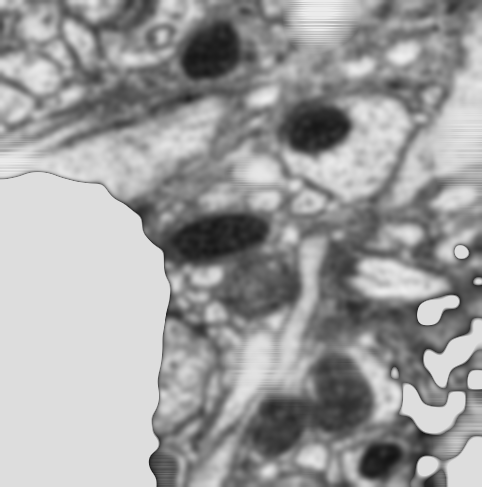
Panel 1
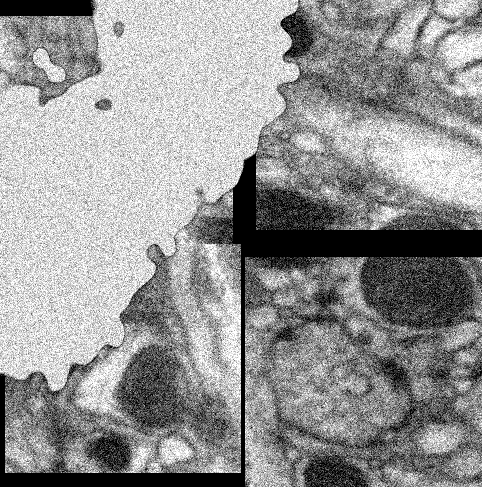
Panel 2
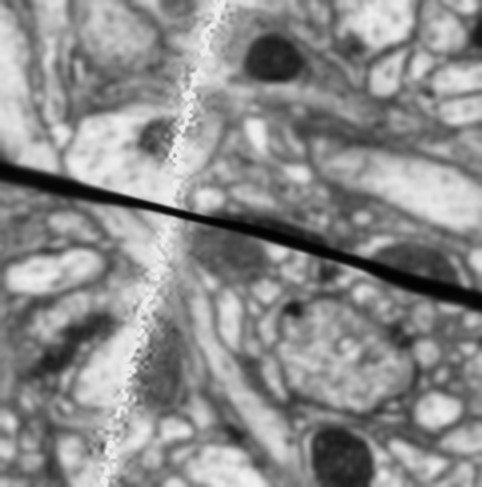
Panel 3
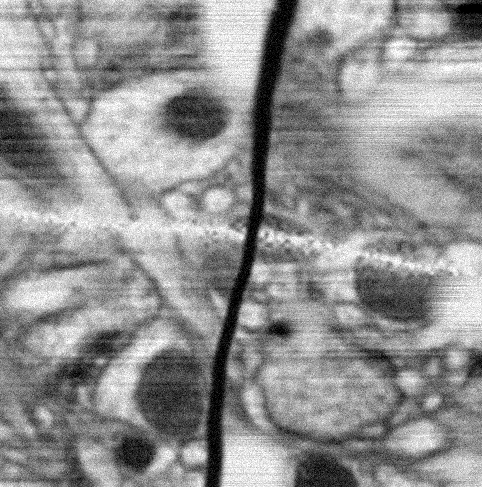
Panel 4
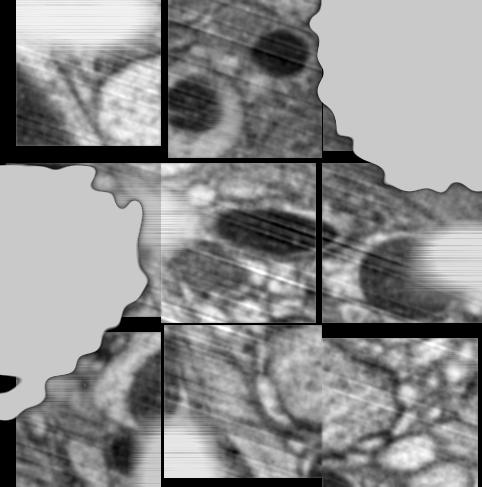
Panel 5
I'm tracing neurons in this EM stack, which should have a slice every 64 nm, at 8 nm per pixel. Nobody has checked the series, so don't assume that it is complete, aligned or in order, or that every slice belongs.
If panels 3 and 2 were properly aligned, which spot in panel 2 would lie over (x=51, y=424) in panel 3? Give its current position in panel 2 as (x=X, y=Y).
(x=56, y=427)

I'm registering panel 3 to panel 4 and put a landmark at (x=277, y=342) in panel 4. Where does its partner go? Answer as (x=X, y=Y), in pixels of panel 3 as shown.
(x=290, y=321)

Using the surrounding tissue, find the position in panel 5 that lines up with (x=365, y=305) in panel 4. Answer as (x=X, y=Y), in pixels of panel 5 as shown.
(x=372, y=304)

